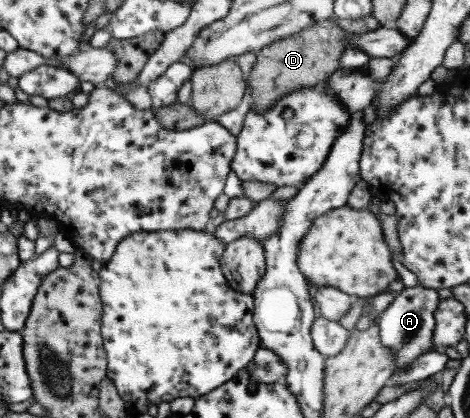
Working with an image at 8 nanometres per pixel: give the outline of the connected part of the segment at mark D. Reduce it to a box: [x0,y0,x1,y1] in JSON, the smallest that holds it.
[247,19,345,111]

